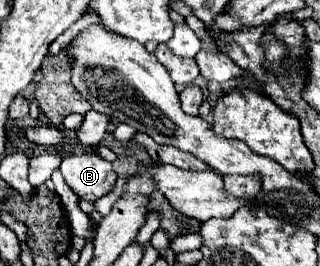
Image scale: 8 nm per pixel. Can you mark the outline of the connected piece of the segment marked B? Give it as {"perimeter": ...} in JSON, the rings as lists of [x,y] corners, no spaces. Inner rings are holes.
{"perimeter":[[[97,154],[65,156],[61,162],[61,172],[69,188],[81,200],[97,200],[115,184],[115,172],[111,164]]]}

